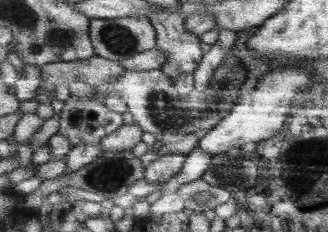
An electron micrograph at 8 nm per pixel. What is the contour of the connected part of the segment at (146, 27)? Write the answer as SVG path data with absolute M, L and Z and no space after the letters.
M150 18L96 19L91 34L97 53L112 61L130 59L158 46L157 27Z

